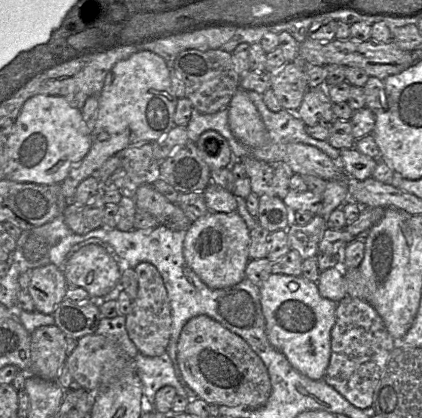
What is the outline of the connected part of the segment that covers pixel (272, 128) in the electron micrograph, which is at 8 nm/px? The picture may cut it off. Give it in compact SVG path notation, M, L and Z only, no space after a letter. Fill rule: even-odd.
M246 91L248 97L253 102L255 107L257 108L260 117L269 133L270 139L274 143L303 143L313 147L318 148L322 152L324 152L327 156L329 156L334 161L338 162L340 165L340 150L333 148L327 141L321 141L312 138L306 133L306 125L304 122L299 119L296 111L288 111L285 109L281 109L279 112L270 111L263 101L263 94L259 94L255 91Z

